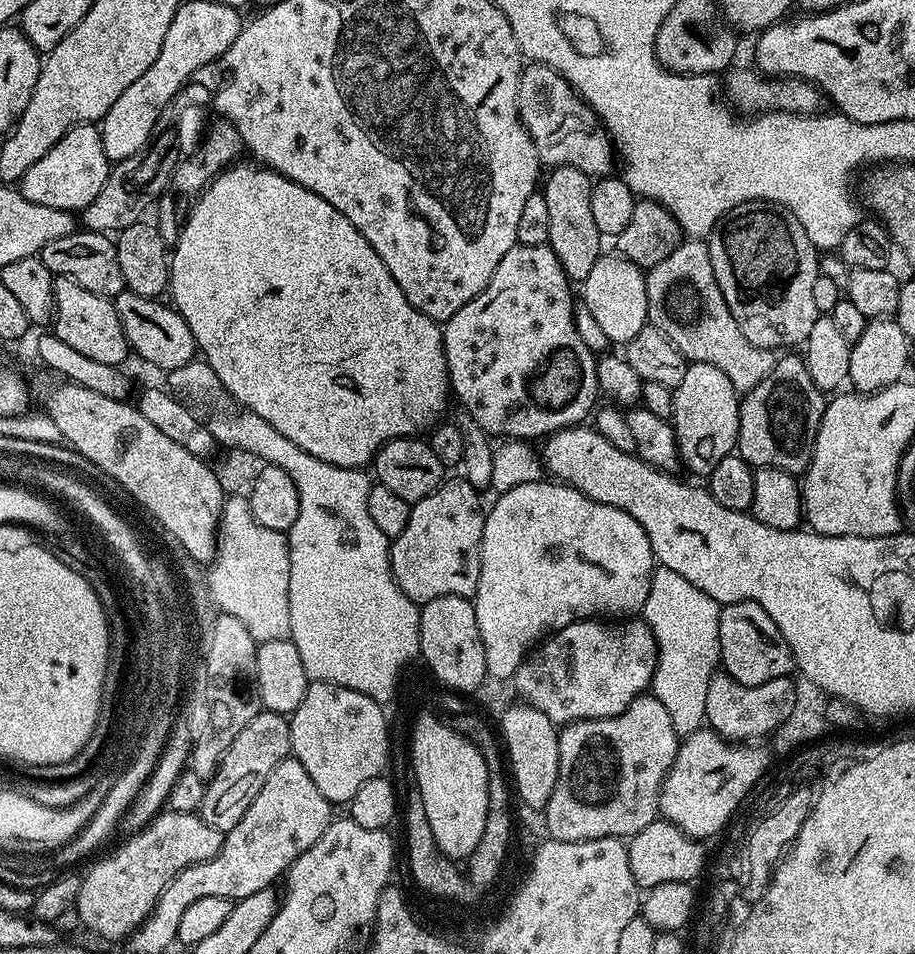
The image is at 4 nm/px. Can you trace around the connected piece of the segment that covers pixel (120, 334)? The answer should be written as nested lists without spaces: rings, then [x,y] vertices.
[[[57,276],[54,279],[54,334],[78,350],[78,354],[86,354],[86,358],[94,358],[94,362],[106,362],[106,366],[120,366],[130,356],[128,339],[122,330],[122,318],[118,318],[115,303],[109,297],[90,294],[78,286],[78,282],[70,282],[70,278]]]

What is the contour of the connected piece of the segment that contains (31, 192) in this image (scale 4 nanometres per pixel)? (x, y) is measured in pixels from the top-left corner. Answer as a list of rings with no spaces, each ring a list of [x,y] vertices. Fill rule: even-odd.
[[[75,124],[19,181],[18,191],[38,206],[54,206],[70,213],[83,210],[110,178],[110,161],[103,152],[101,129],[96,124]]]

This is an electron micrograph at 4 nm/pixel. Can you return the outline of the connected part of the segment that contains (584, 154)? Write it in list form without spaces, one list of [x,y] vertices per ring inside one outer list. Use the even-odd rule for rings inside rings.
[[[532,62],[521,71],[518,110],[541,165],[552,168],[574,166],[589,178],[603,178],[613,171],[614,145],[607,130],[572,83],[550,65]]]

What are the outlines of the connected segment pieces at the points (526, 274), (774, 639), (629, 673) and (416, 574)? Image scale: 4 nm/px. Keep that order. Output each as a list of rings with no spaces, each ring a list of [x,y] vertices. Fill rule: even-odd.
[[[517,242],[506,254],[506,258],[502,258],[502,262],[498,262],[498,270],[494,270],[494,278],[490,278],[486,290],[482,290],[482,294],[478,294],[470,302],[466,302],[466,306],[462,306],[462,310],[458,310],[458,314],[443,321],[444,353],[448,363],[448,383],[451,391],[454,393],[455,399],[456,396],[460,399],[460,404],[464,407],[463,411],[472,416],[474,422],[478,422],[478,426],[493,437],[532,438],[528,436],[540,436],[539,438],[544,438],[562,428],[571,428],[587,421],[584,420],[587,416],[589,419],[590,413],[597,403],[595,400],[598,400],[596,386],[598,356],[597,353],[590,350],[590,346],[586,346],[586,342],[582,342],[582,337],[576,329],[576,313],[574,303],[572,304],[571,287],[573,288],[573,285],[570,283],[568,275],[562,270],[562,262],[558,262],[558,254],[554,254],[552,248],[548,247],[547,244],[526,246]]]
[[[743,600],[723,605],[718,622],[718,638],[723,671],[742,682],[742,686],[762,686],[793,671],[792,651],[786,638],[782,638],[778,626],[774,626],[774,618],[770,618],[770,614],[766,614],[758,602]]]
[[[600,618],[578,620],[560,632],[553,632],[546,642],[531,653],[521,664],[514,677],[514,685],[520,691],[519,699],[532,708],[542,710],[558,726],[577,720],[601,720],[622,714],[634,702],[634,698],[649,691],[656,669],[656,639],[640,618],[628,618],[623,622],[605,622]]]
[[[463,478],[445,479],[438,490],[412,505],[410,522],[406,530],[394,537],[390,544],[392,577],[404,593],[423,606],[434,598],[443,596],[475,597],[480,577],[480,543],[484,533],[485,505],[480,505],[481,493]]]

